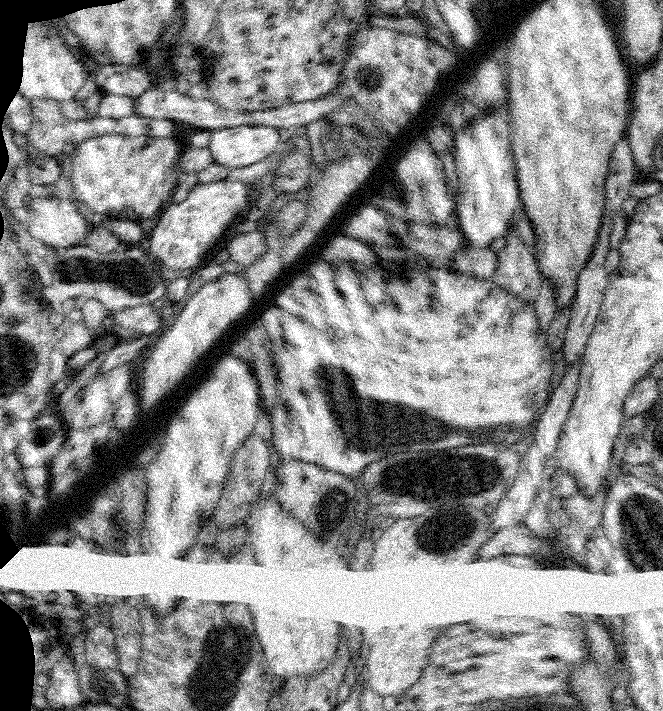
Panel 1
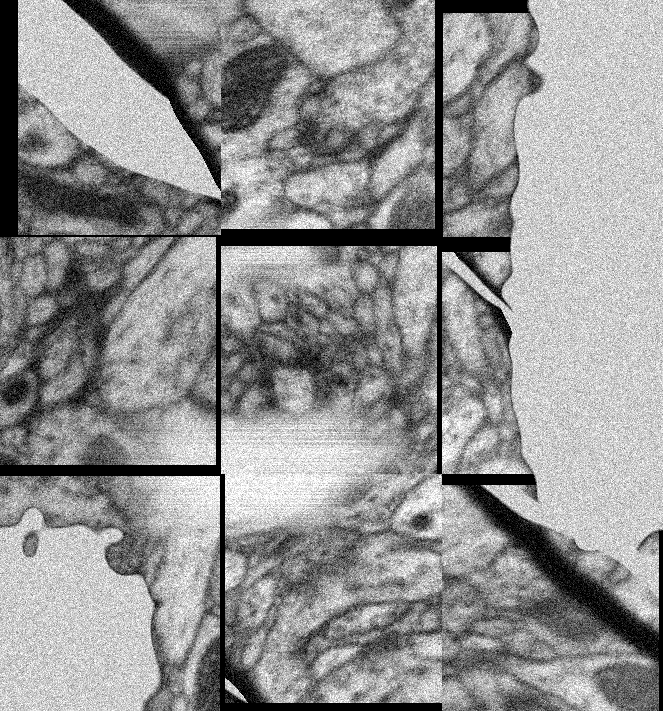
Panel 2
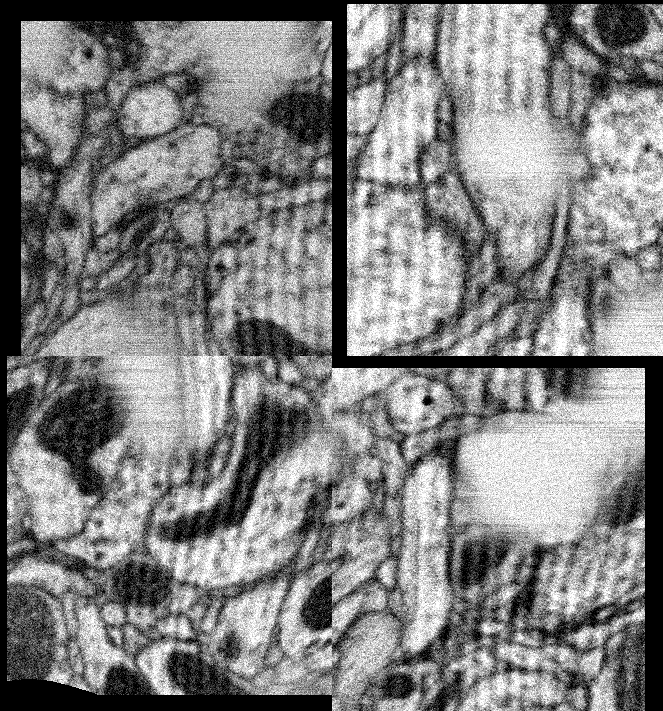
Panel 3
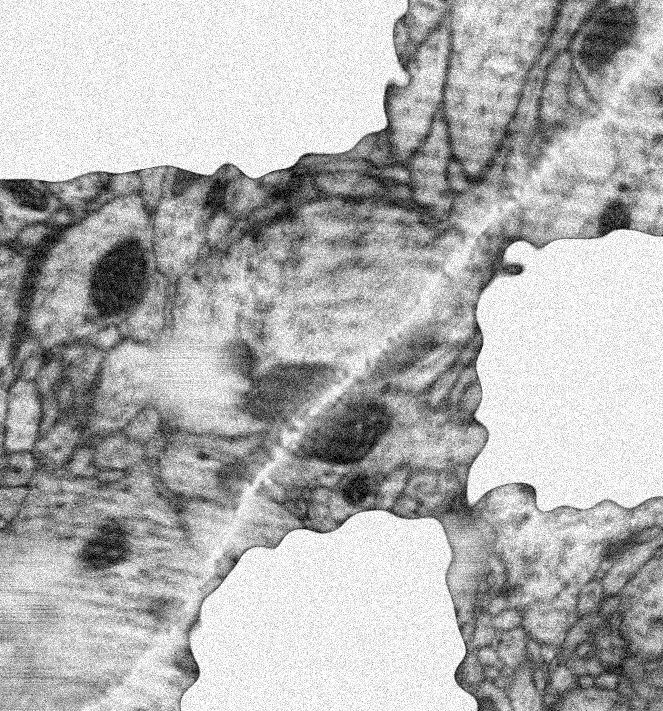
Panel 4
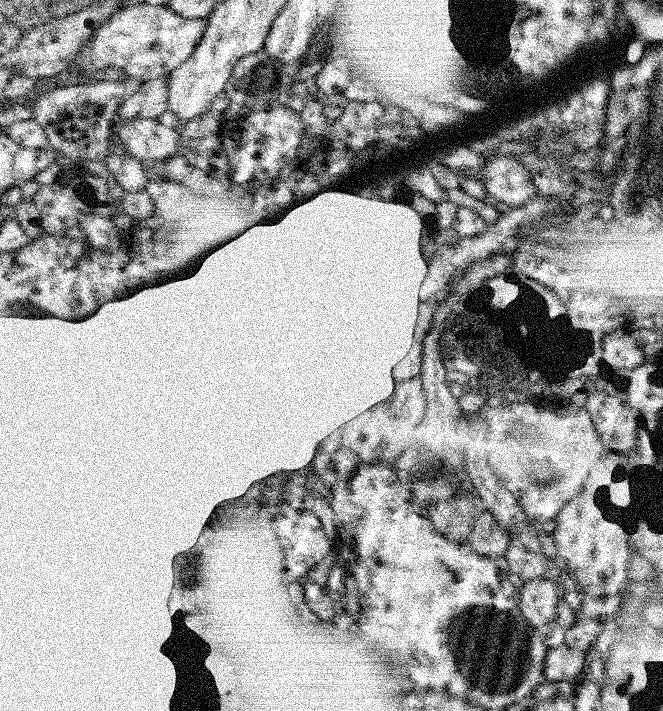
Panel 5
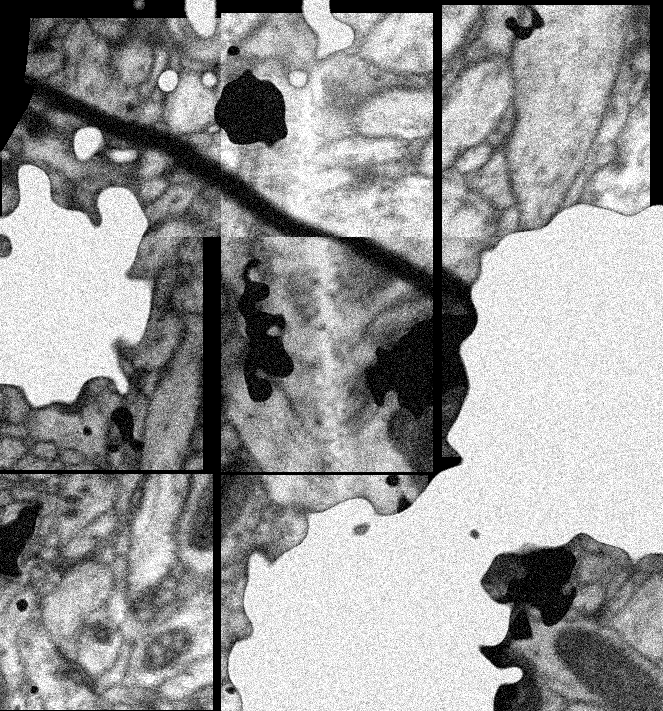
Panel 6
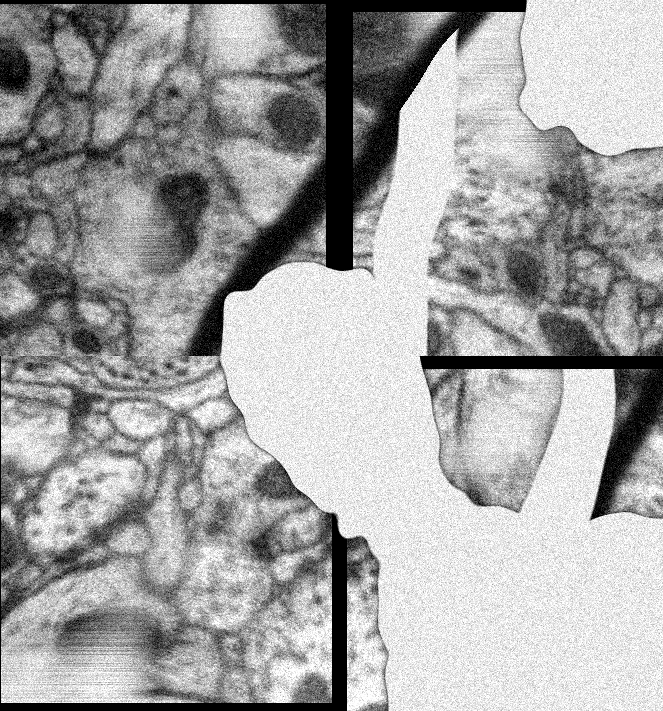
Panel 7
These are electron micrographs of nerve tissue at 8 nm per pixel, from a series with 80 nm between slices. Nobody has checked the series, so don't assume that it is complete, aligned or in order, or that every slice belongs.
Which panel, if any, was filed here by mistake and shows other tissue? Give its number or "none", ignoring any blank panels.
5

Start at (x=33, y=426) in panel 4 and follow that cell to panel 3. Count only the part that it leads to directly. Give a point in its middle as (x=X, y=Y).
(x=415, y=404)

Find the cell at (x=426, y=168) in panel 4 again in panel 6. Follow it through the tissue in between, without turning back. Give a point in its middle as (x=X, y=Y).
(x=492, y=179)

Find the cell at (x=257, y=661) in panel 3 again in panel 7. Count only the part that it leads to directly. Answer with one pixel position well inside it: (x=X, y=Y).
(x=622, y=301)

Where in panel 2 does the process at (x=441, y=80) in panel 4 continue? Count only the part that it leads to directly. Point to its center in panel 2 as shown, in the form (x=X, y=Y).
(x=506, y=118)

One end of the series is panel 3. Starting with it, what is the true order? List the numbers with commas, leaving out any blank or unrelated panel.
3, 6, 2, 1, 7, 4

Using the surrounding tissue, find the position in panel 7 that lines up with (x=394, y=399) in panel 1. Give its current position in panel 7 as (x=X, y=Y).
(x=363, y=707)

